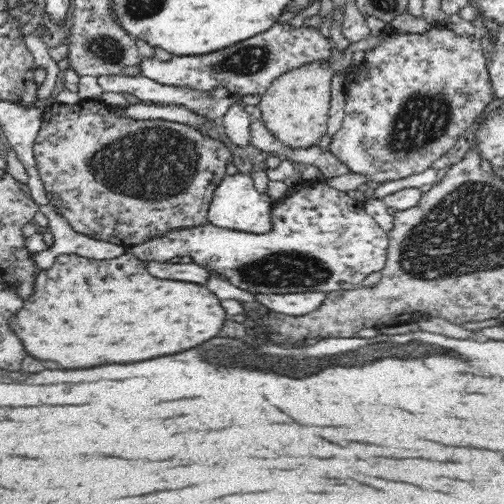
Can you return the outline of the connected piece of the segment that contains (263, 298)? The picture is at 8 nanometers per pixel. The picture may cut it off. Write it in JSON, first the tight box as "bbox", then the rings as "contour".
{"bbox":[255,292,327,316],"contour":[[[324,292],[295,294],[270,294],[255,295],[258,304],[268,307],[270,310],[288,316],[304,316],[318,310],[327,298]]]}

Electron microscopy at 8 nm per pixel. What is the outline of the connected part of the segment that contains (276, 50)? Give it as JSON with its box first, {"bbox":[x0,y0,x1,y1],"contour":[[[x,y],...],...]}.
{"bbox":[140,23,333,94],"contour":[[[274,23],[266,32],[252,38],[207,52],[193,55],[176,55],[161,60],[155,55],[141,57],[140,75],[158,84],[212,92],[223,88],[231,94],[264,94],[270,83],[281,74],[294,70],[308,62],[328,62],[333,52],[333,44],[326,33],[314,29],[292,29],[289,25]]]}

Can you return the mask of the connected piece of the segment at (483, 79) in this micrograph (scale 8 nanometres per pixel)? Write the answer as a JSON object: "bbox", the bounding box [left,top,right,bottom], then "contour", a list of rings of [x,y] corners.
{"bbox":[327,24,497,184],"contour":[[[435,24],[429,32],[421,35],[391,33],[389,32],[389,28],[386,28],[383,34],[384,40],[378,42],[374,48],[366,51],[364,62],[346,78],[345,115],[342,128],[340,128],[334,136],[331,136],[331,141],[327,148],[327,150],[331,151],[340,162],[348,166],[351,172],[365,174],[370,181],[379,182],[380,184],[388,181],[405,179],[428,170],[432,162],[438,160],[443,154],[446,154],[455,144],[458,136],[460,136],[464,130],[482,114],[484,108],[486,108],[488,104],[492,104],[497,98],[492,81],[489,79],[489,74],[487,73],[486,58],[483,57],[479,37],[470,38],[456,35],[439,24]]]}

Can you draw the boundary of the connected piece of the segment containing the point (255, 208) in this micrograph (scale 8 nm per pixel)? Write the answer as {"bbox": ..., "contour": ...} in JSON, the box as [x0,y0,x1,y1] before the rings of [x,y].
{"bbox":[209,173,274,233],"contour":[[[246,173],[224,175],[214,189],[209,206],[210,223],[237,232],[258,233],[270,230],[270,209],[274,200],[258,191],[253,184],[253,178]]]}

